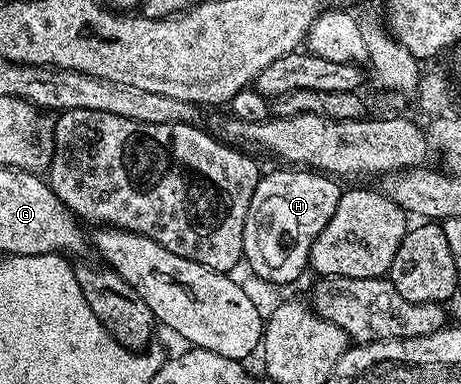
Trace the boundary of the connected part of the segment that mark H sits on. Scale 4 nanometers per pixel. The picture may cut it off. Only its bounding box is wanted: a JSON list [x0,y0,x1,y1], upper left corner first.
[243,168,342,286]

